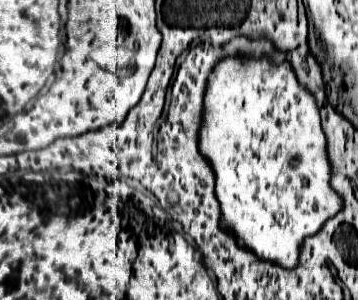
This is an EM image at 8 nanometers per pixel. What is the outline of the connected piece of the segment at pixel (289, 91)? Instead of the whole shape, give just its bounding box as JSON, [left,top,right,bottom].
[199,57,341,267]

